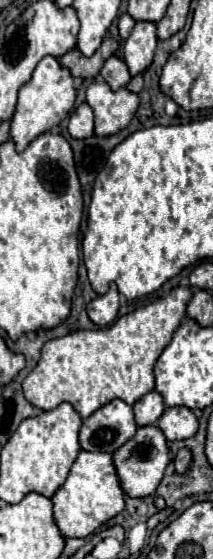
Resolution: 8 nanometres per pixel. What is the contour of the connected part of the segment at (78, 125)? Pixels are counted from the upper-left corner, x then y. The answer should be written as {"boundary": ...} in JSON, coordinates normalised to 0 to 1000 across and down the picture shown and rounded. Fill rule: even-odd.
{"boundary":[[[380,184],[324,213],[324,242],[352,249],[408,249],[437,242],[437,195]]]}

